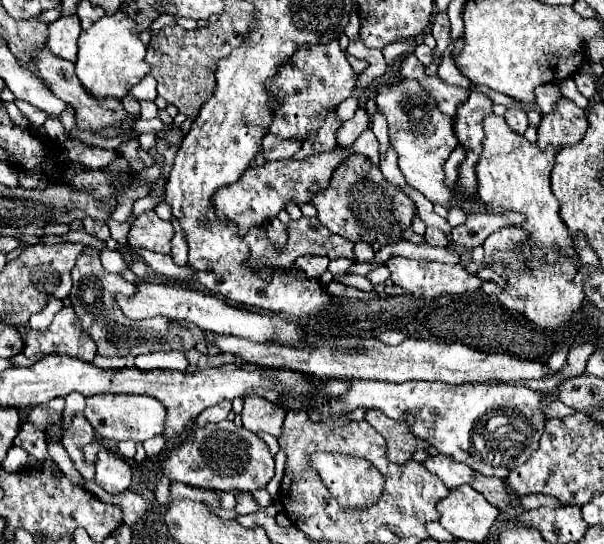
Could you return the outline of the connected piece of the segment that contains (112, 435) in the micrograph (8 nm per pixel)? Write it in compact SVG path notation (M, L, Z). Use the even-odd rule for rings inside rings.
M91 396L87 398L85 418L93 424L99 438L107 440L133 440L145 442L163 432L165 422L165 408L161 408L159 400L151 396Z

